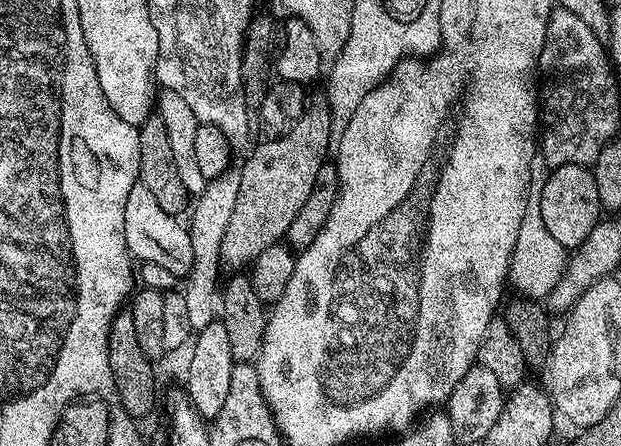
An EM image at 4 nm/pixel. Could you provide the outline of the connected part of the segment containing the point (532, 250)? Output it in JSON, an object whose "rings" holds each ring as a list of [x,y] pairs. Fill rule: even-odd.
{"rings":[[[534,158],[533,168],[531,169],[531,183],[529,184],[529,200],[527,209],[523,217],[523,225],[519,225],[519,237],[515,241],[513,256],[509,262],[508,282],[518,291],[518,296],[524,297],[529,301],[548,300],[551,289],[563,277],[567,262],[567,248],[559,245],[551,233],[547,233],[547,225],[543,225],[543,217],[539,213],[539,197],[543,193],[543,185],[547,168],[544,159]]]}

